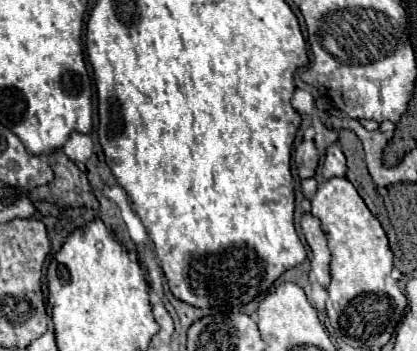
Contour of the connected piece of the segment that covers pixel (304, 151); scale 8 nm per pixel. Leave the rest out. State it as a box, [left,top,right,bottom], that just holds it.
[294,141,318,179]

